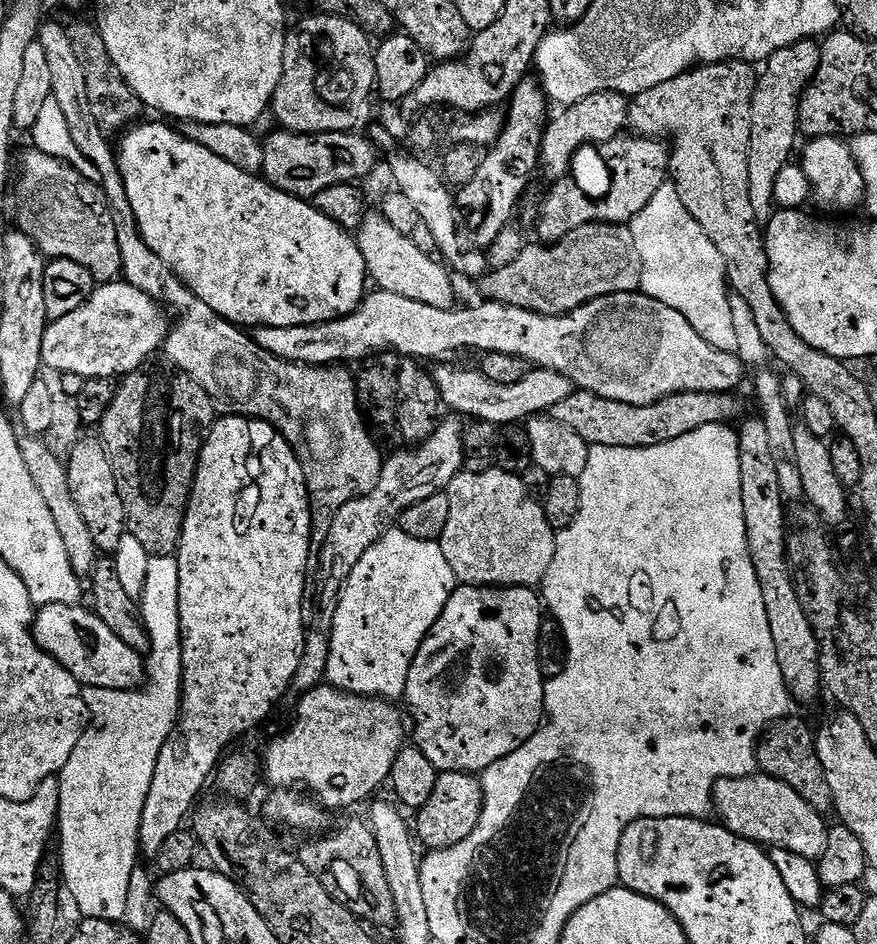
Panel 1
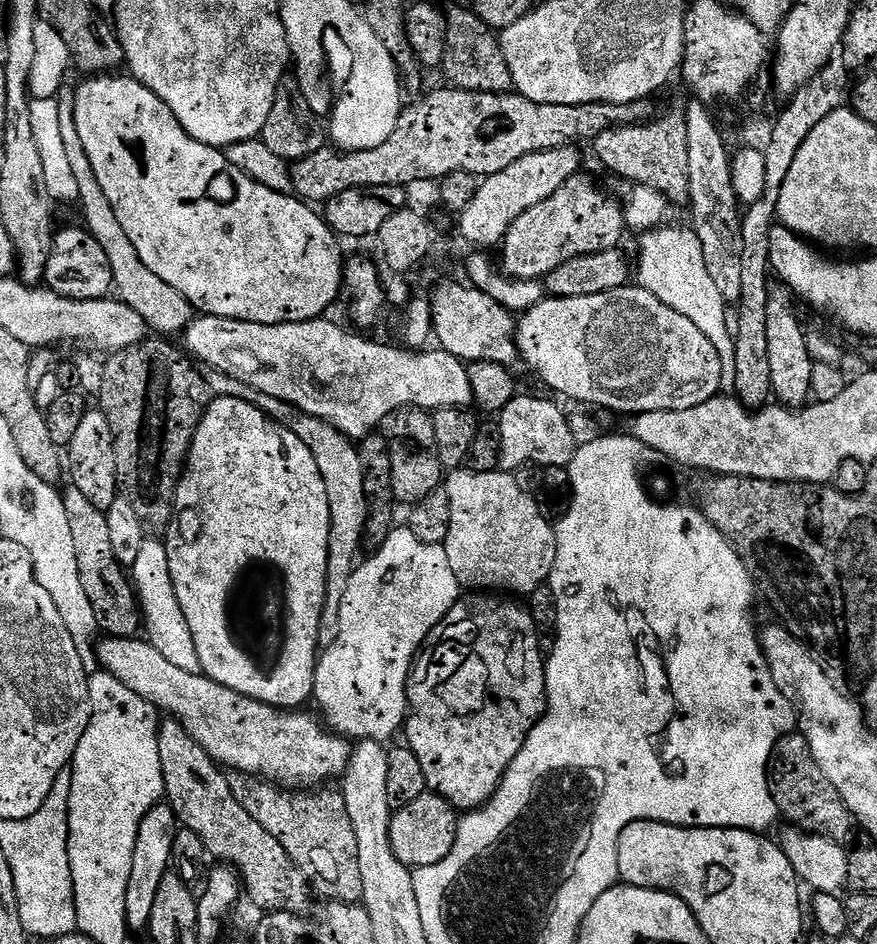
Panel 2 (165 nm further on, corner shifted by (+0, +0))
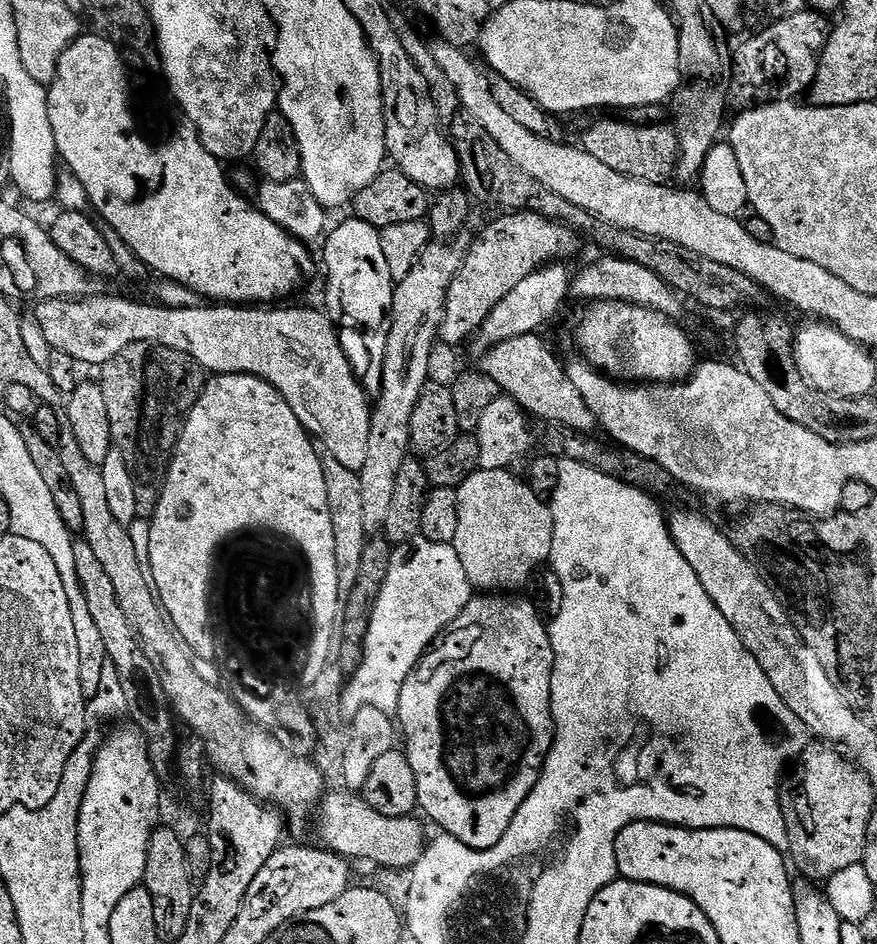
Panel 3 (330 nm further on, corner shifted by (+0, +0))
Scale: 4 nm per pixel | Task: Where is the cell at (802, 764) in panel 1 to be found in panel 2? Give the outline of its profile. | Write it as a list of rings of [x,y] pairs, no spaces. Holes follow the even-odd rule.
[[[799,731],[789,732],[774,746],[770,761],[770,783],[777,813],[783,819],[785,816],[787,823],[799,828],[801,832],[840,842],[854,828],[852,811],[848,809],[846,802],[842,802],[842,794],[838,794],[834,786],[830,786],[830,778],[822,774],[818,762],[814,762],[808,739]]]

